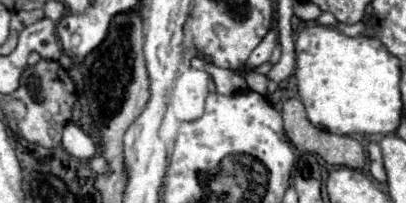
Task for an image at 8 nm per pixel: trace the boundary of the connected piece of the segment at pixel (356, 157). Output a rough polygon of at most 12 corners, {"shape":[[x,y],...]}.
{"shape":[[301,100],[283,104],[289,142],[327,164],[363,168],[363,146],[351,136],[315,128]]}

